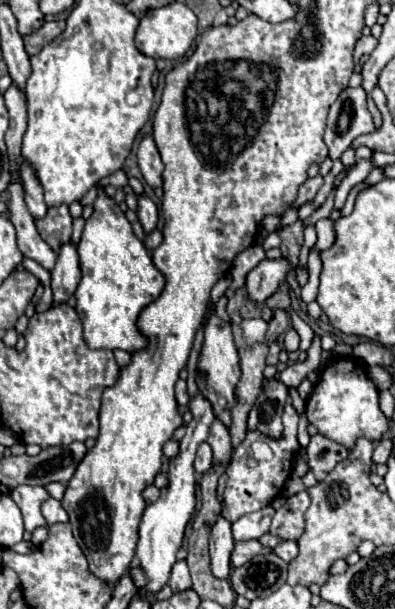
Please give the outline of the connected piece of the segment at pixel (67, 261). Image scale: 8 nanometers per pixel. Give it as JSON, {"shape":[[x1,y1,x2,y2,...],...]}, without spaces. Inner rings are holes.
{"shape":[[64,244,58,252,56,268,52,270,52,300,54,304,64,304,76,292,80,282,78,252,72,244]]}

